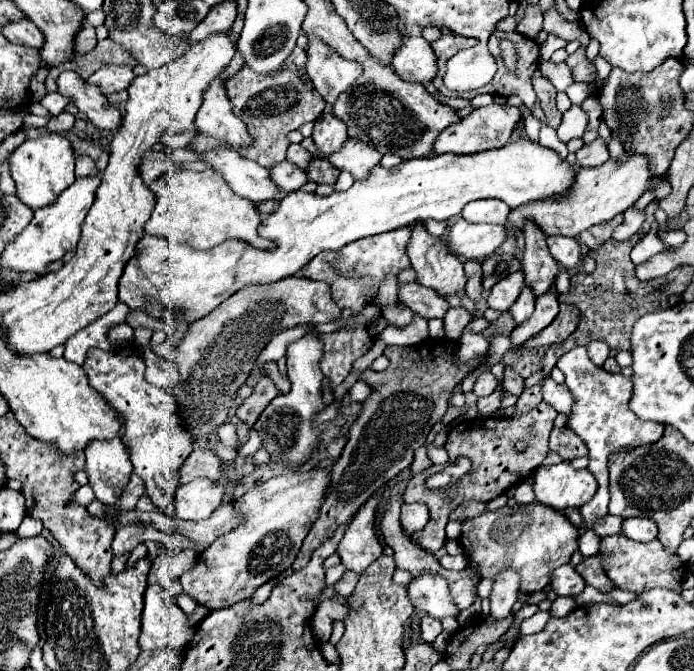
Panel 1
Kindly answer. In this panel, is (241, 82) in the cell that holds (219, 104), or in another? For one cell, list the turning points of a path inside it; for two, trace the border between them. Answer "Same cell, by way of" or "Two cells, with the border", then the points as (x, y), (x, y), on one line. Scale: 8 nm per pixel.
Two cells, with the border (225, 84), (227, 96), (232, 104), (232, 111), (234, 111), (237, 118), (240, 118), (247, 125), (248, 131), (252, 136), (251, 146), (238, 149)

